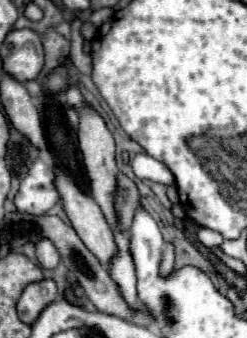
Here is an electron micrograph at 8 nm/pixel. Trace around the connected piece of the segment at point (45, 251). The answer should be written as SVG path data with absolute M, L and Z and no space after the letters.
M41 238L35 244L35 252L37 252L37 260L43 268L55 268L59 264L59 252L55 250L53 242L47 238Z

